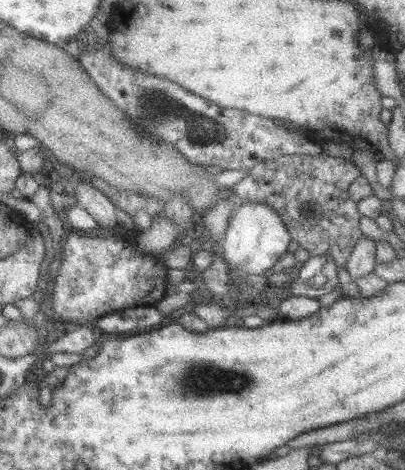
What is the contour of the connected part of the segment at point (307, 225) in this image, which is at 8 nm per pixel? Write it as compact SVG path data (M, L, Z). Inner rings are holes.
M326 153L314 155L284 155L274 160L258 163L231 189L240 202L265 203L274 209L286 224L291 241L298 244L310 256L329 255L336 271L345 267L356 242L361 237L358 228L359 213L348 200L347 186L360 169L342 159L328 157ZM260 185L264 191L272 191L272 197L260 197Z

